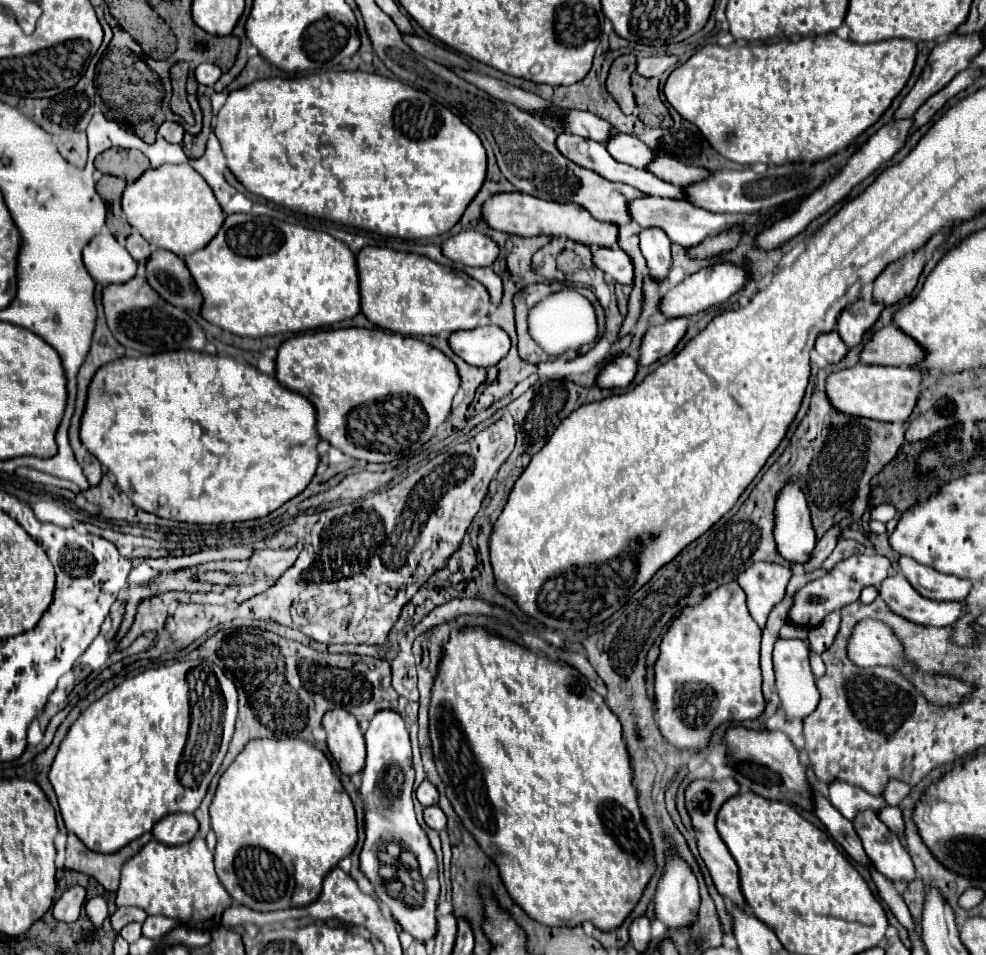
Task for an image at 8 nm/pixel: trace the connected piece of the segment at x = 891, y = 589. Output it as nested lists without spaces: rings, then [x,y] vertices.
[[[896,573],[894,577],[886,577],[880,585],[880,597],[896,615],[928,627],[948,627],[952,625],[962,611],[962,603],[932,603],[920,599],[908,581]]]

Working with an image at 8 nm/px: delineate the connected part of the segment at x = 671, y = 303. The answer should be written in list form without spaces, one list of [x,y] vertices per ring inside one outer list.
[[[716,263],[710,267],[700,269],[698,273],[686,277],[682,283],[672,287],[662,299],[660,299],[660,313],[664,317],[690,317],[700,311],[706,311],[712,305],[718,305],[726,301],[730,295],[740,291],[746,283],[746,271],[732,265],[732,263]]]

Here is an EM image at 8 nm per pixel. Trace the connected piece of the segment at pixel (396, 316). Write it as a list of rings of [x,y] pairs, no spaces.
[[[364,247],[356,255],[358,283],[360,283],[360,311],[374,325],[402,335],[440,335],[460,329],[474,329],[488,315],[488,291],[466,275],[456,275],[450,267],[438,265],[424,255],[402,253],[386,247]]]

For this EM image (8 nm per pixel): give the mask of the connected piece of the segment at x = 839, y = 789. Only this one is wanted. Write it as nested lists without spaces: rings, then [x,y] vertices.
[[[832,781],[828,785],[830,789],[830,803],[846,817],[854,819],[856,811],[860,809],[884,809],[888,803],[882,797],[874,797],[864,793],[864,789],[858,789],[854,785],[848,785],[846,781]]]

